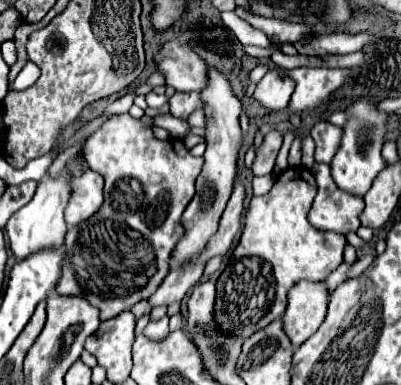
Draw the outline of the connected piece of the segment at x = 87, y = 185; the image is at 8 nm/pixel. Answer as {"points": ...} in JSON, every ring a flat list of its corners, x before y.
{"points":[[86,168,86,172,78,180,74,180,72,198,66,208,66,224,74,226,80,224,82,220,88,220,90,216,94,216,94,212,98,212,98,208,102,208,102,200,104,200,102,176]]}

